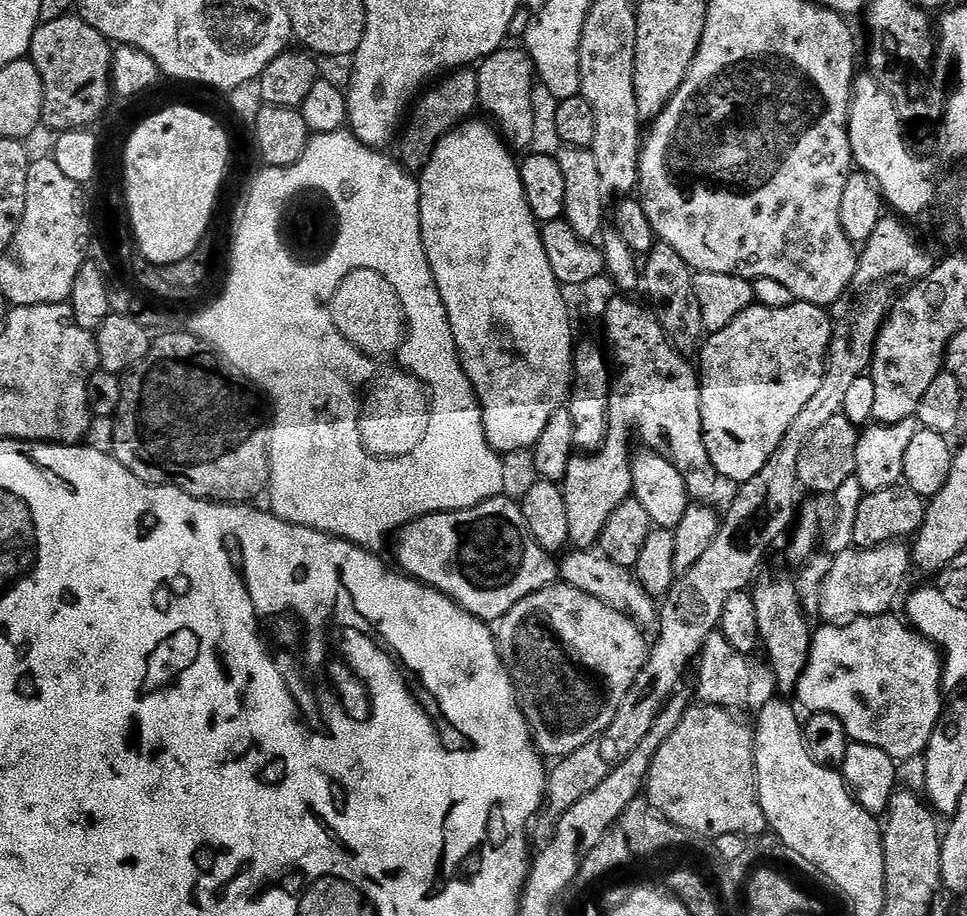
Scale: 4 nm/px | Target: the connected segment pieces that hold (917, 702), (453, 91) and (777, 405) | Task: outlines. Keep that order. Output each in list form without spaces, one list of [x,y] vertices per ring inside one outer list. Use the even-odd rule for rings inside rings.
[[[896,614],[860,616],[846,624],[824,626],[821,632],[817,631],[814,636],[815,647],[832,648],[832,664],[840,668],[840,672],[832,676],[832,692],[801,691],[799,707],[808,708],[809,713],[834,714],[843,724],[848,725],[849,737],[855,743],[878,746],[878,750],[886,750],[886,754],[890,754],[893,760],[907,762],[924,755],[930,734],[934,734],[944,714],[946,692],[942,687],[941,653],[915,628],[901,617],[900,620]],[[864,719],[872,720],[872,724],[856,724]]]
[[[466,67],[455,69],[446,77],[443,77],[432,90],[427,89],[413,105],[410,122],[405,125],[400,138],[400,162],[401,165],[412,172],[421,171],[428,164],[436,144],[442,137],[465,123],[474,110],[479,107],[478,80],[475,69]]]
[[[793,302],[790,306],[767,308],[761,304],[753,303],[752,307],[745,310],[742,314],[738,314],[738,318],[734,318],[734,322],[730,322],[730,326],[711,333],[703,341],[702,347],[699,349],[699,352],[701,351],[700,364],[698,363],[702,430],[704,431],[706,450],[710,454],[710,462],[716,468],[717,477],[724,479],[725,476],[726,479],[733,480],[733,485],[739,486],[750,478],[754,478],[754,474],[758,474],[758,470],[762,470],[762,466],[766,466],[766,458],[770,458],[770,454],[774,454],[774,450],[778,450],[778,442],[782,442],[782,438],[786,434],[786,429],[790,426],[790,422],[794,422],[795,416],[806,407],[806,402],[810,402],[810,398],[814,398],[818,386],[822,386],[831,337],[832,317],[827,307],[819,304]]]

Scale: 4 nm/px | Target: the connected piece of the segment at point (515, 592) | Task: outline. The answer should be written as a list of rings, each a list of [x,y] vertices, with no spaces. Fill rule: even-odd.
[[[501,494],[473,508],[464,508],[461,512],[431,512],[422,518],[403,524],[390,540],[392,552],[396,555],[396,560],[394,559],[395,567],[403,572],[405,576],[410,576],[412,579],[420,581],[421,584],[428,585],[428,587],[436,592],[441,592],[444,596],[449,596],[456,605],[472,616],[477,616],[479,620],[485,622],[493,622],[492,620],[496,620],[495,622],[503,621],[504,615],[512,607],[517,606],[522,599],[534,594],[536,591],[542,591],[544,587],[550,587],[552,584],[557,583],[558,580],[557,561],[546,550],[542,550],[542,546],[538,546],[538,542],[530,534],[519,503],[515,499],[513,501],[507,500],[506,497],[507,495]]]

